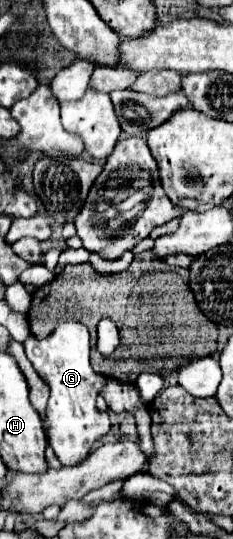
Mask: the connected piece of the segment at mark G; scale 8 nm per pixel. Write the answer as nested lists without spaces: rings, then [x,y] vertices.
[[[59,323],[53,335],[45,339],[27,337],[23,341],[27,359],[33,363],[39,377],[49,385],[51,397],[45,411],[45,435],[61,465],[77,465],[83,461],[97,439],[109,433],[109,415],[95,405],[97,395],[109,383],[109,377],[95,373],[89,363],[89,331],[83,323]]]

